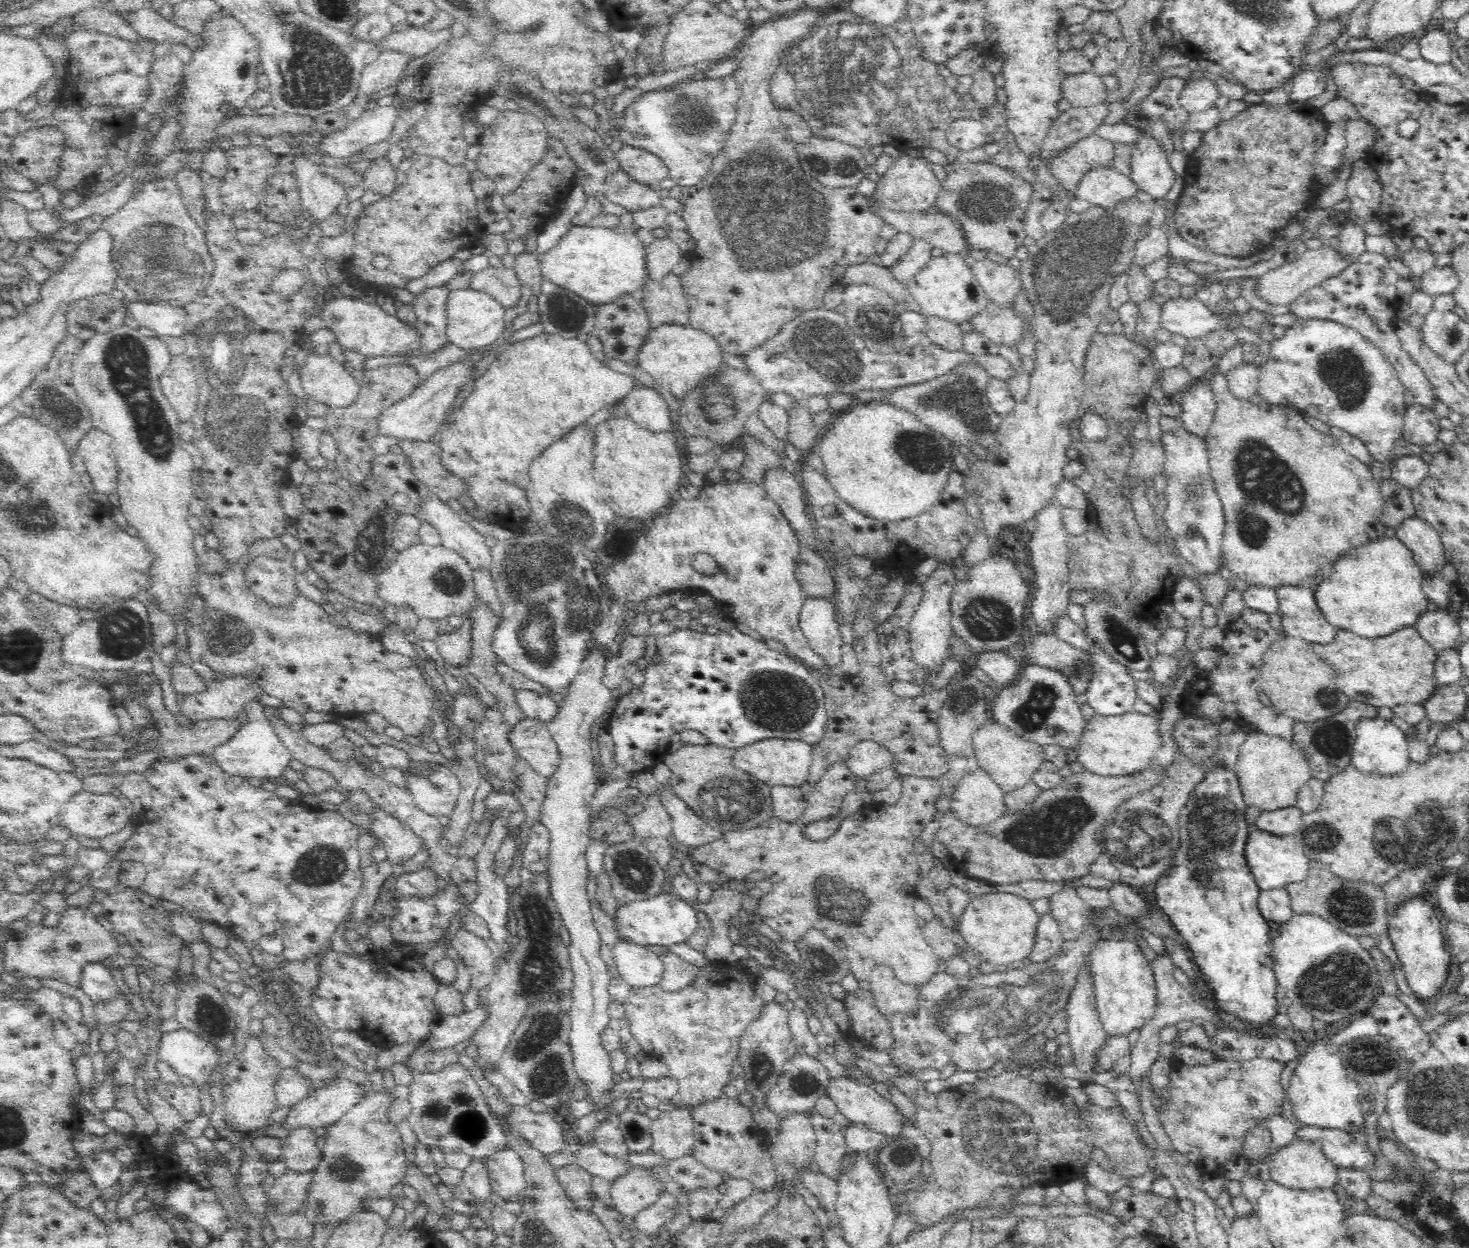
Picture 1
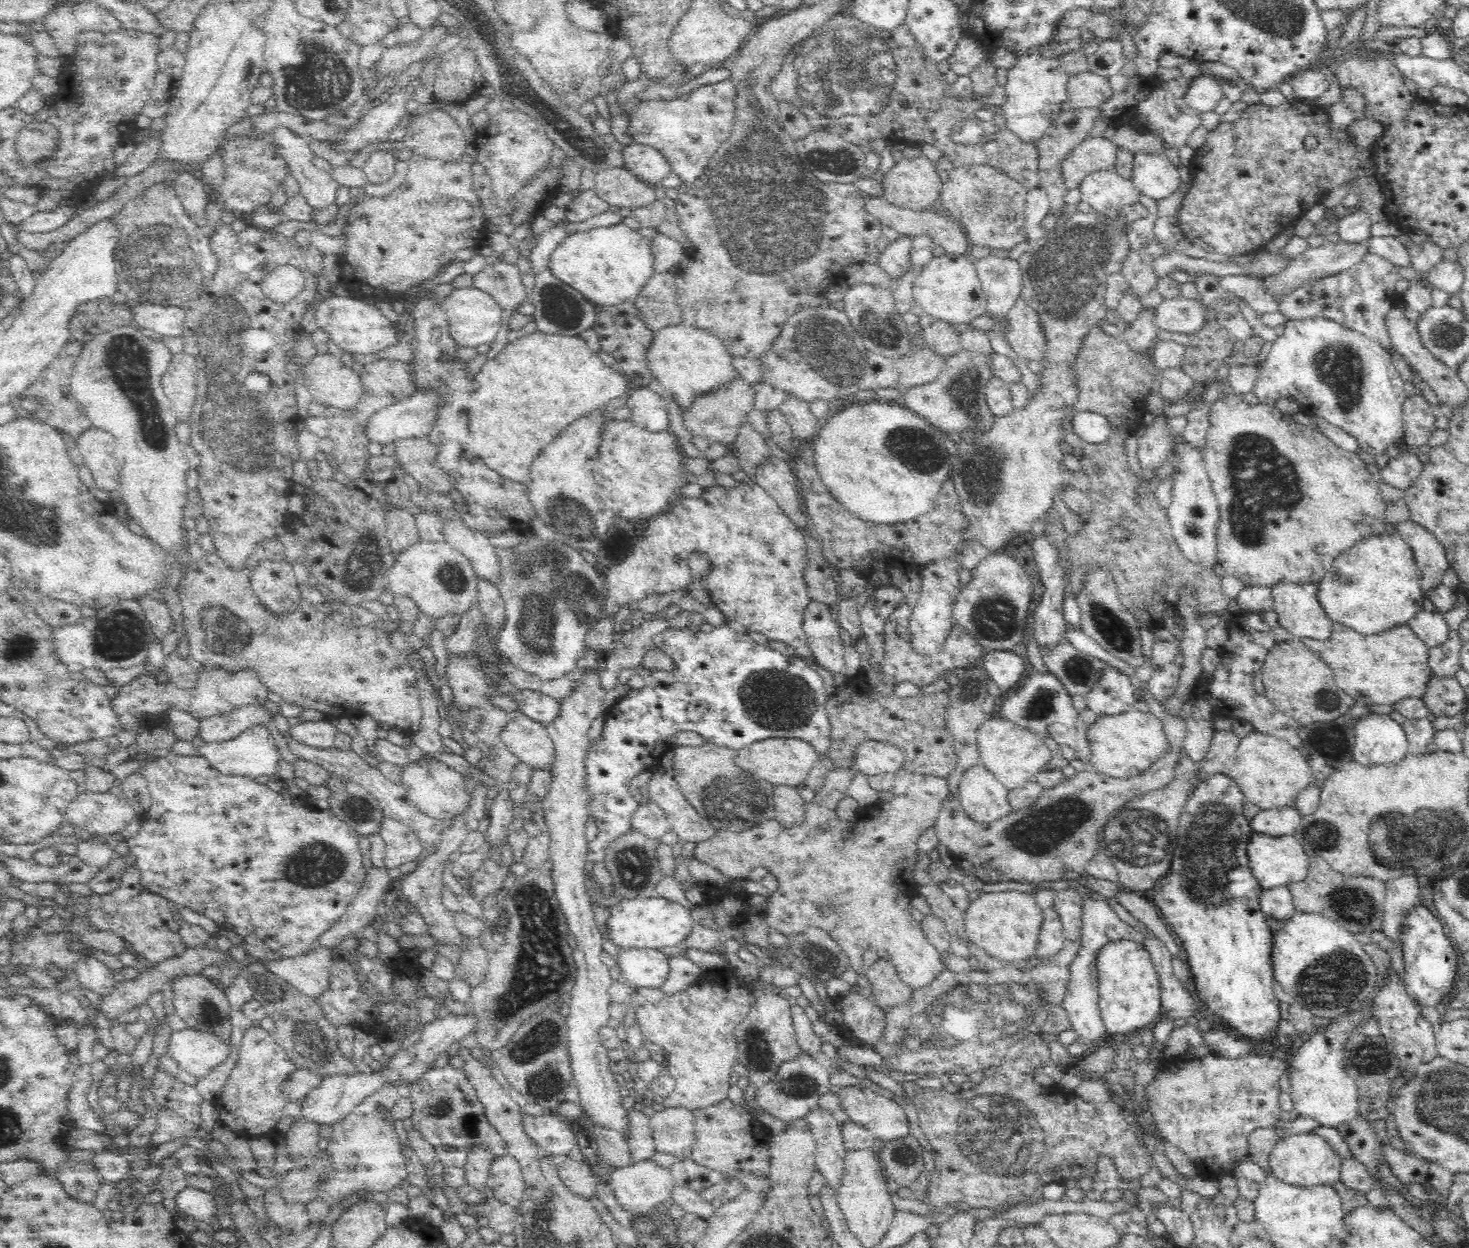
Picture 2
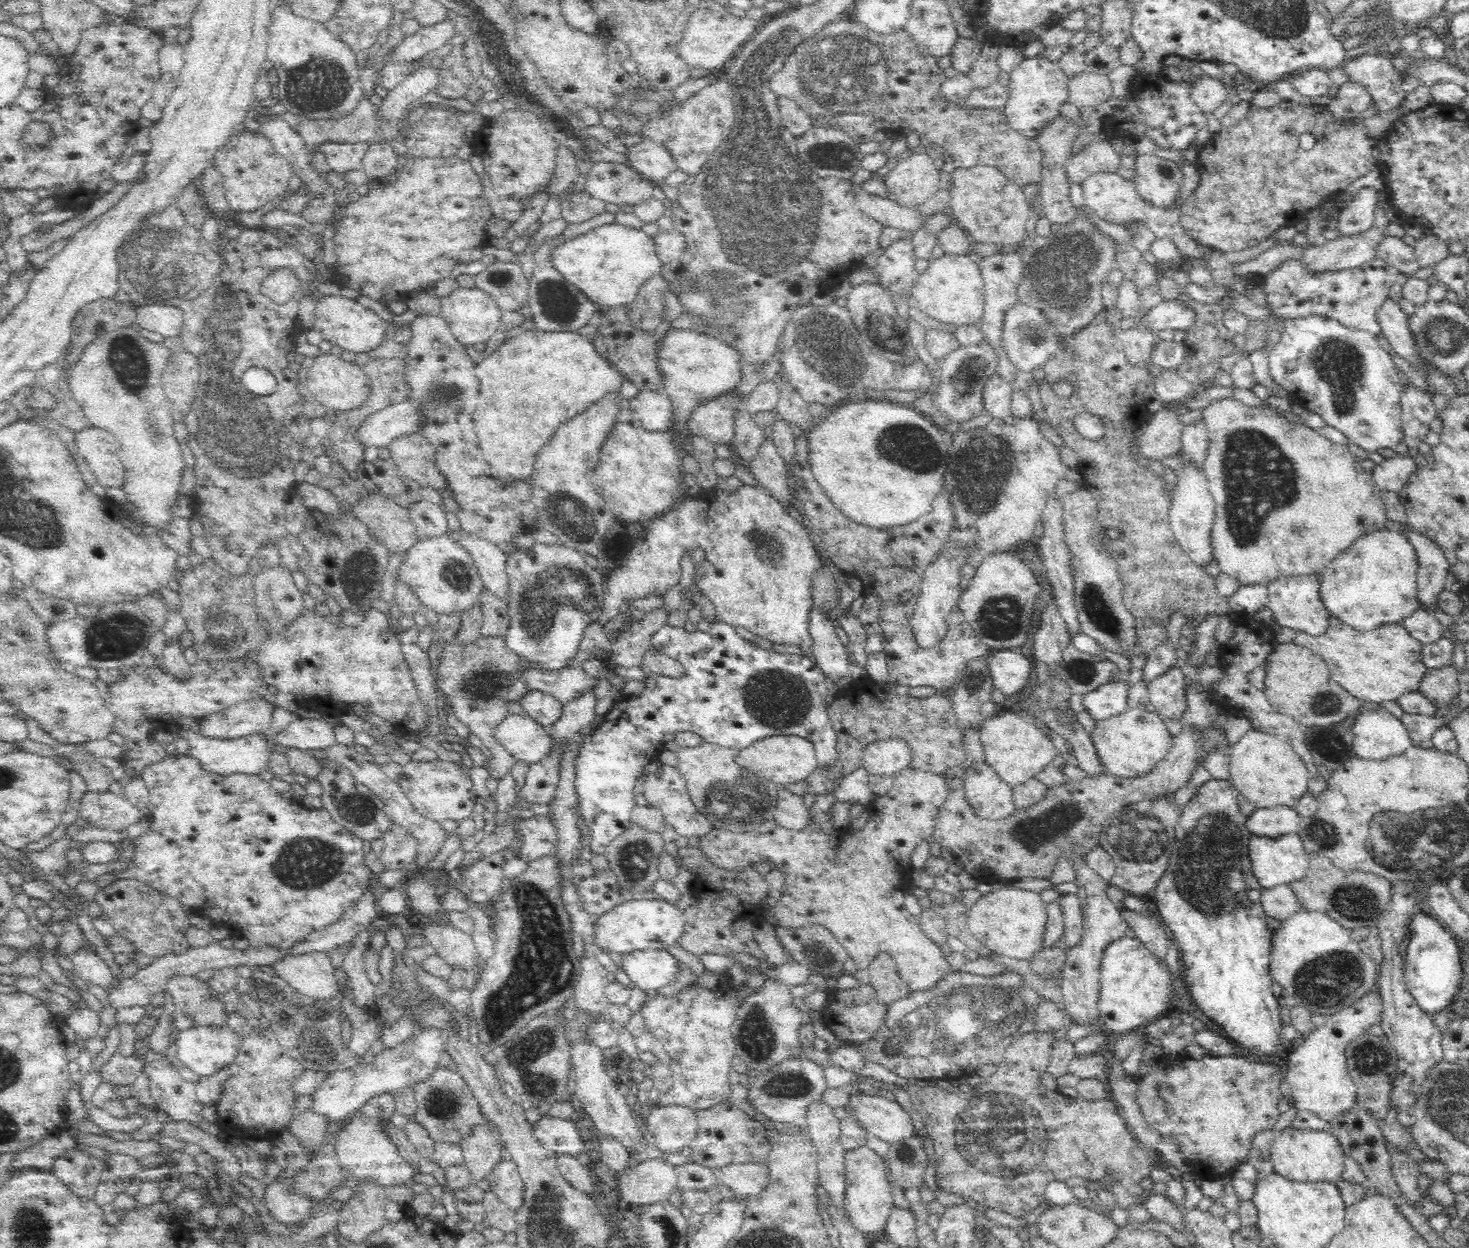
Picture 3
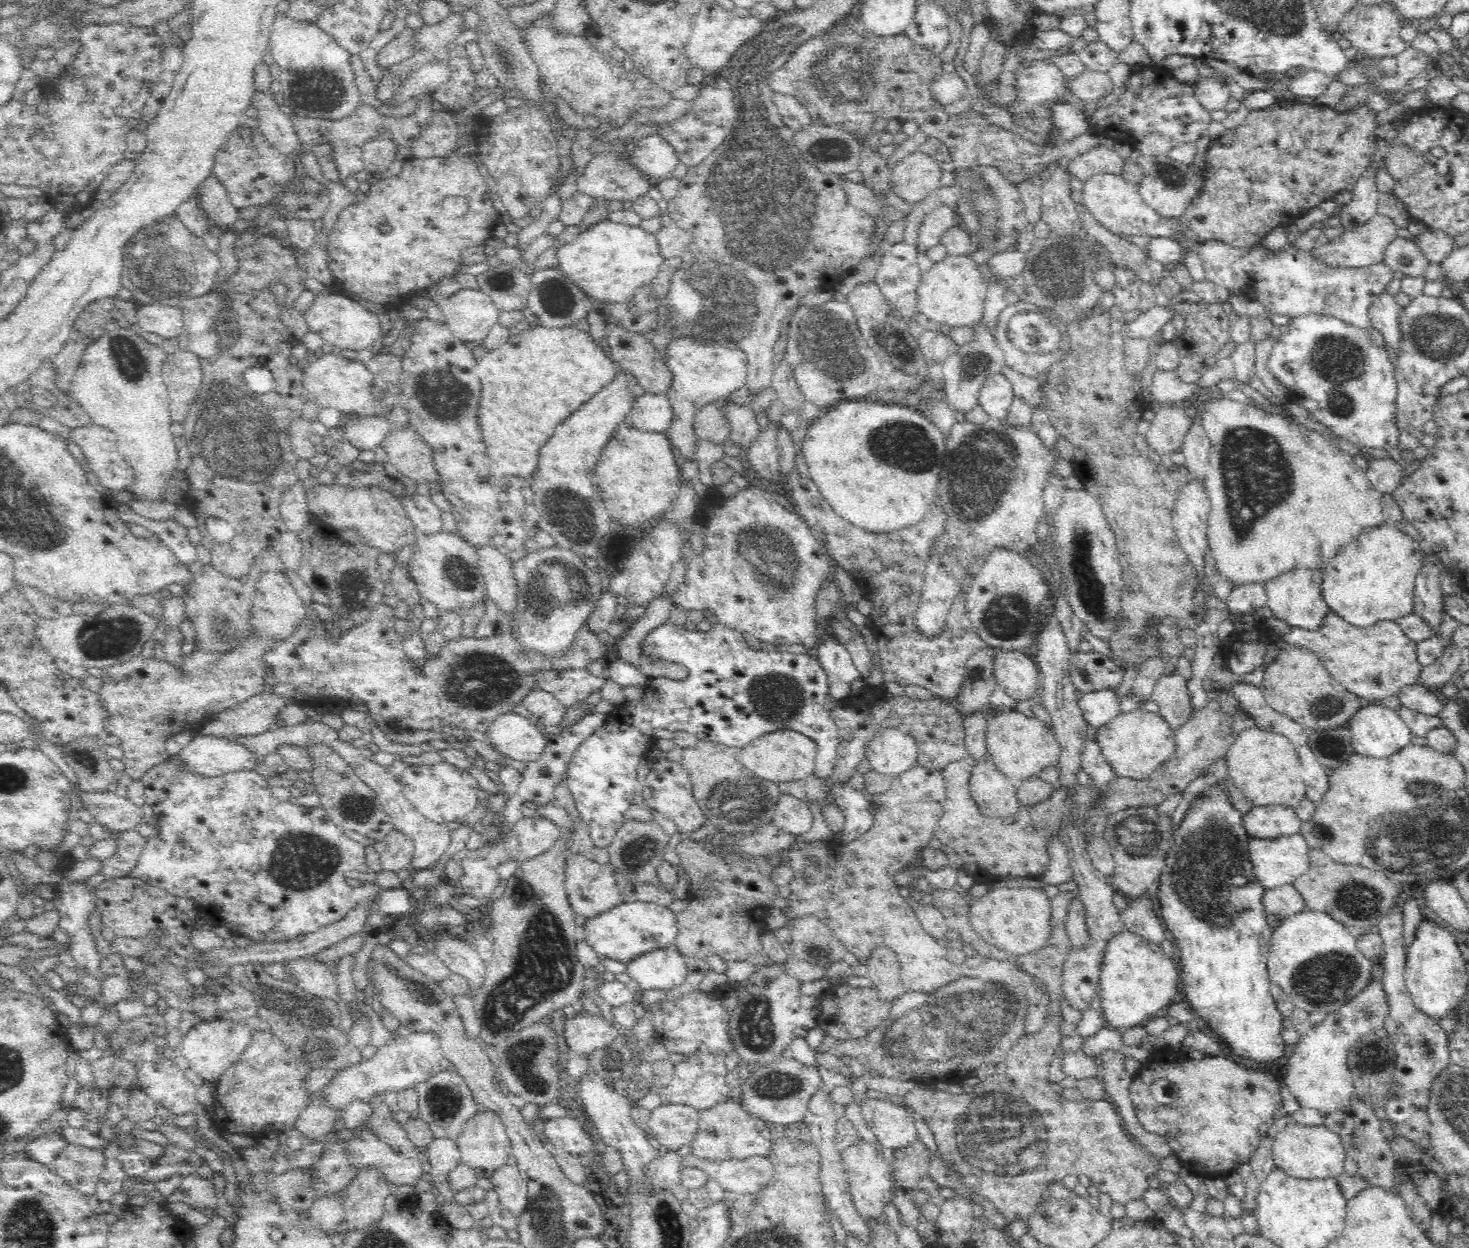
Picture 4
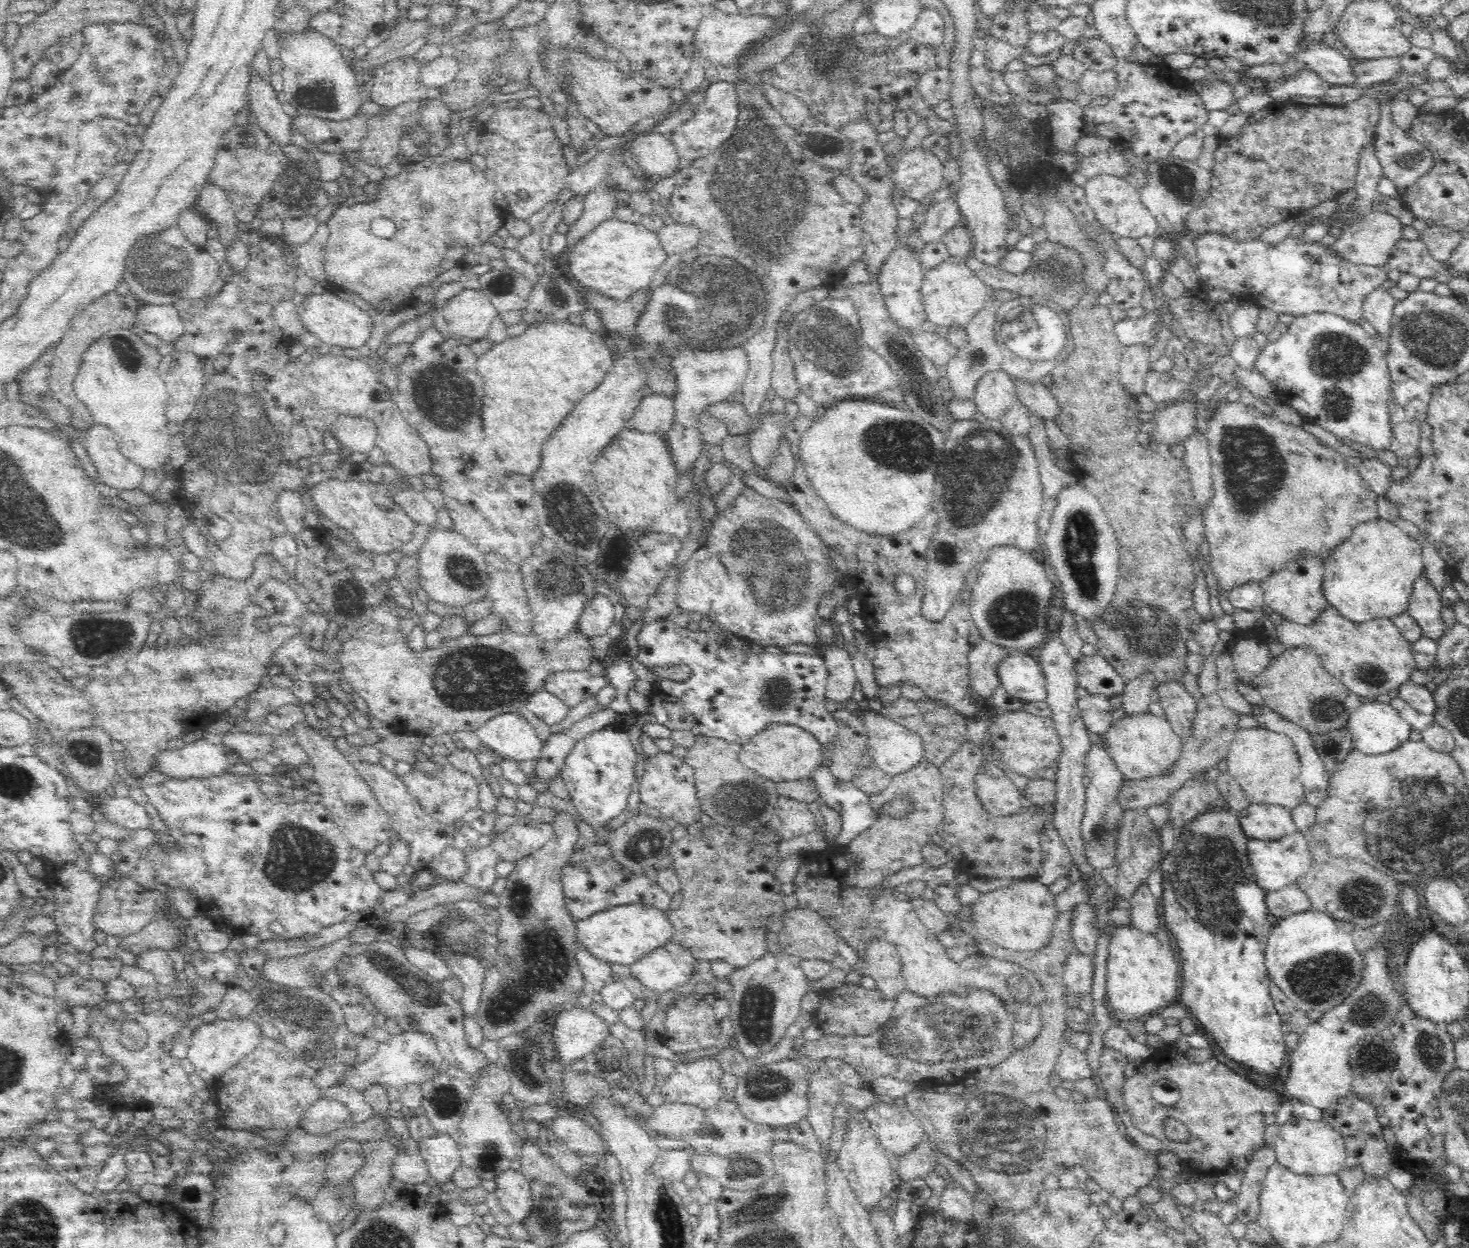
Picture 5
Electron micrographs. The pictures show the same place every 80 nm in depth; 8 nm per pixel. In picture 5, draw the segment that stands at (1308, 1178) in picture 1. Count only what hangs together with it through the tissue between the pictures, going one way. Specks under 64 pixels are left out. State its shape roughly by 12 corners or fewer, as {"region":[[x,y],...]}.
{"region":[[1293,1114],[1276,1127],[1278,1162],[1296,1174],[1346,1168],[1344,1137]]}

